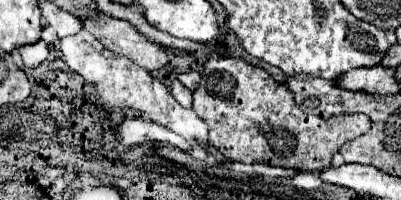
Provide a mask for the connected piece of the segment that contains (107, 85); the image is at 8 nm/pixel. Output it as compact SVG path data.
M84 28L70 36L60 40L60 50L62 58L68 64L68 68L76 74L80 74L88 84L96 88L96 96L102 102L104 108L116 108L116 110L132 110L134 116L156 122L160 126L166 126L168 130L184 136L190 142L198 142L204 150L210 148L210 138L208 138L208 124L192 110L192 108L182 108L174 96L170 94L170 88L162 84L156 76L152 76L148 70L140 68L138 64L130 62L128 58L122 58L110 50L106 50L90 32Z

